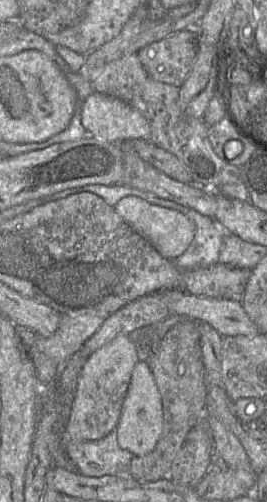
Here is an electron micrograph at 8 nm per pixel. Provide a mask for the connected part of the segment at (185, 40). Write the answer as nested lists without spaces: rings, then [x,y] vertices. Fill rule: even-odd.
[[[198,27],[185,29],[141,49],[137,56],[155,80],[180,87],[198,52]]]

